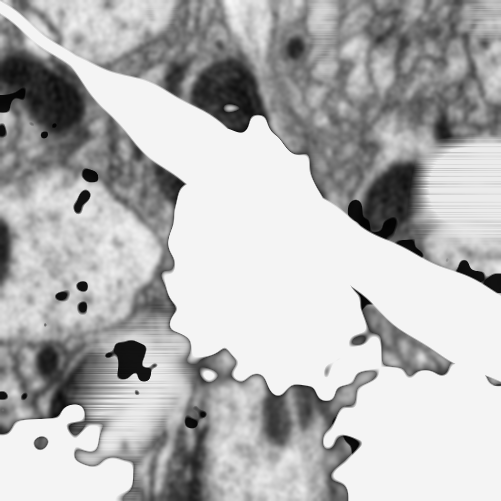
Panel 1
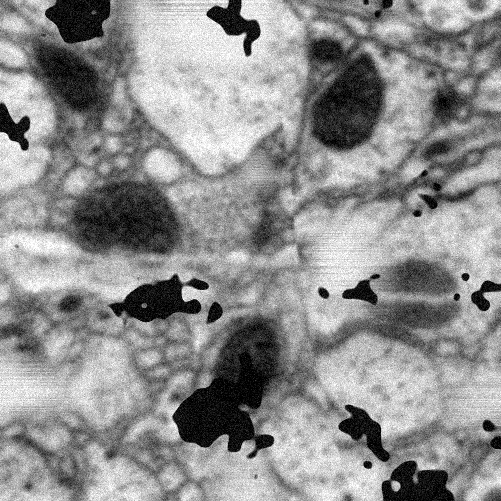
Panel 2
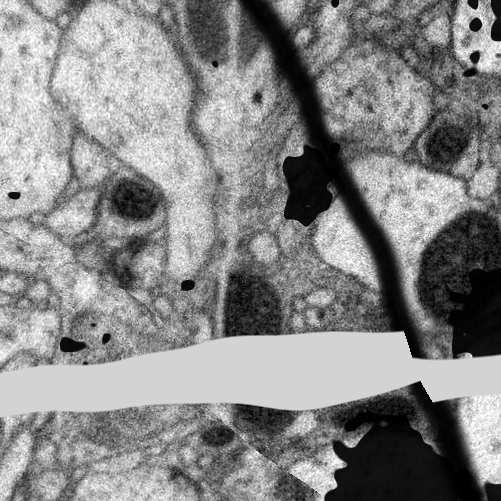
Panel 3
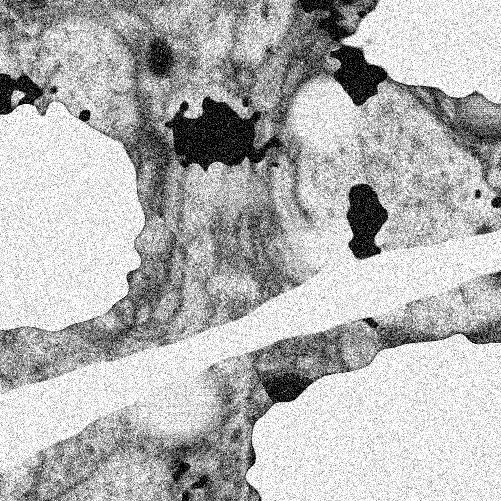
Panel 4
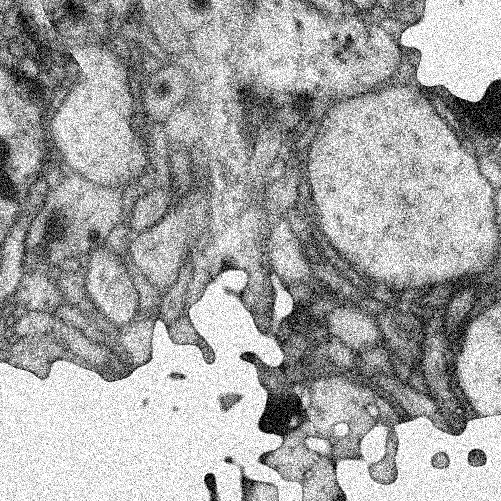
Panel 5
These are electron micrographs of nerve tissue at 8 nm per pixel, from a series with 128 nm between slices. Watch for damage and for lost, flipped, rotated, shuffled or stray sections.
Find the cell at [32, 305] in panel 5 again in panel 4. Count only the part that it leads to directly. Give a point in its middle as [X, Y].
[56, 360]

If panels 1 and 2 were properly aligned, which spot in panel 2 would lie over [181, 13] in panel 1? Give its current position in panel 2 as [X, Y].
[25, 182]

